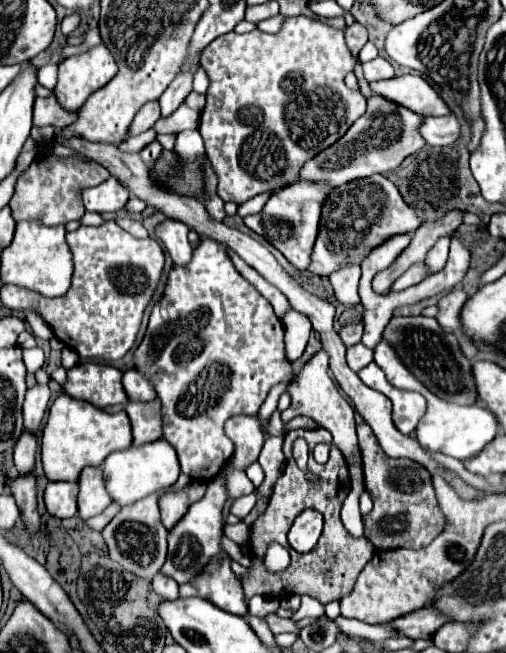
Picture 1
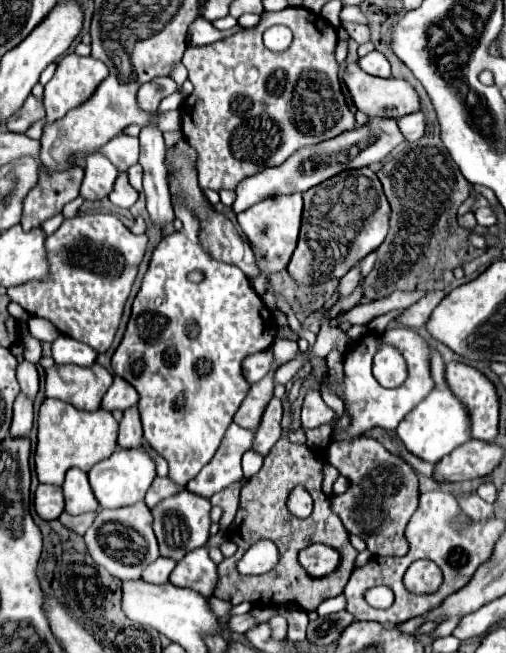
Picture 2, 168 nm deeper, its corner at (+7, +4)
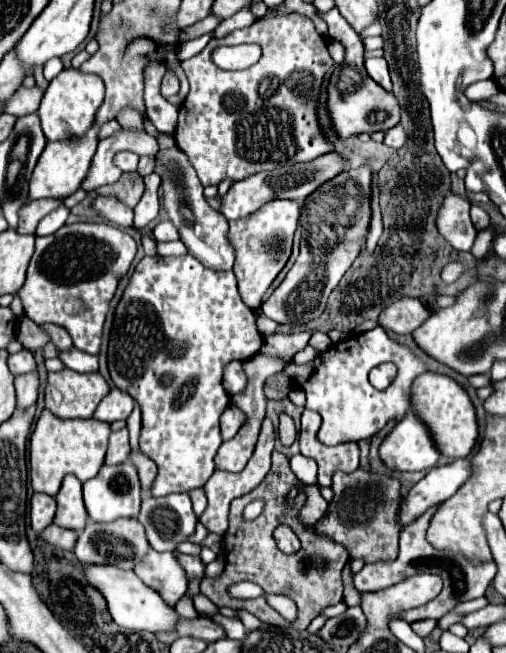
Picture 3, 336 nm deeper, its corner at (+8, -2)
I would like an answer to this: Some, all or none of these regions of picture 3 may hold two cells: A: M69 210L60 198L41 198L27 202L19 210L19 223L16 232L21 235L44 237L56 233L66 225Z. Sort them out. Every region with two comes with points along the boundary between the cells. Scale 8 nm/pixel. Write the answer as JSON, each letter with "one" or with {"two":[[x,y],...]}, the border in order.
{"A":{"two":[[62,205],[50,211],[37,224],[34,231],[35,234]]}}

